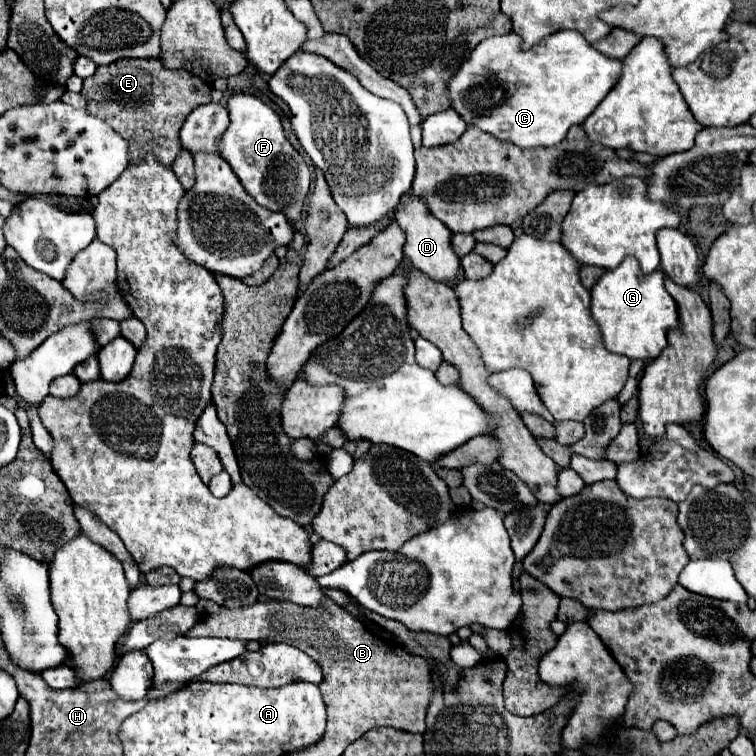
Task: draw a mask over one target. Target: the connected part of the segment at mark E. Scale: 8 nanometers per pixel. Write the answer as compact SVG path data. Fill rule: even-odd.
M126 58L98 66L96 74L84 80L82 96L88 100L90 114L104 118L128 140L132 160L152 152L162 164L170 166L182 148L178 132L196 106L210 102L210 86L186 70L168 70L154 58Z

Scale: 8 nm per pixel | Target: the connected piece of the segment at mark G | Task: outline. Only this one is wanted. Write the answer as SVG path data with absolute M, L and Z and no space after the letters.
M626 256L624 262L614 268L614 270L606 270L600 280L594 284L592 292L592 304L590 304L590 312L592 318L598 322L600 330L602 330L602 340L604 346L616 354L624 354L630 360L638 358L638 360L654 360L666 346L664 346L664 336L668 334L668 330L678 328L678 306L674 302L674 298L668 294L666 286L664 286L664 272L656 270L652 274L642 274L640 264L634 256Z

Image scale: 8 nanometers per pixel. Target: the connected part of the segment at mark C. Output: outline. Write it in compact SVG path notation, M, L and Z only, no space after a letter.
M576 30L556 32L530 50L522 50L520 36L510 32L504 36L482 40L482 44L474 48L470 58L454 74L448 90L452 108L468 122L468 126L478 126L484 132L490 132L502 140L510 140L520 148L548 148L560 144L566 138L570 126L582 124L590 116L590 112L594 112L604 96L618 84L620 72L622 60L604 56Z

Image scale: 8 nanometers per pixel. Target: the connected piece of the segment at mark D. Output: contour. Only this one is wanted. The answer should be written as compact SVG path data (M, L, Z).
M410 194L402 196L402 202L396 212L396 222L406 232L404 256L410 260L410 264L420 272L424 272L434 282L452 284L460 270L460 258L452 252L452 242L450 242L452 232L428 212L422 200L412 200Z

